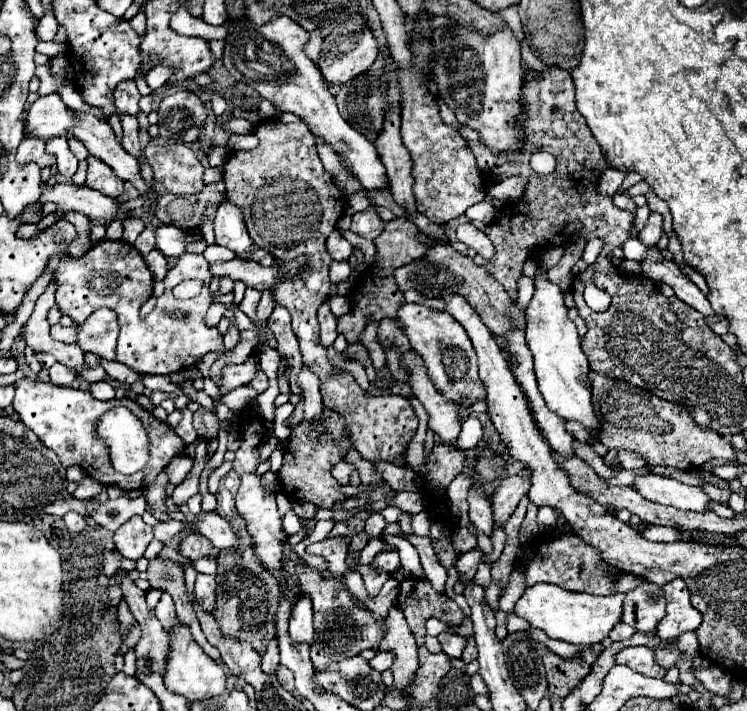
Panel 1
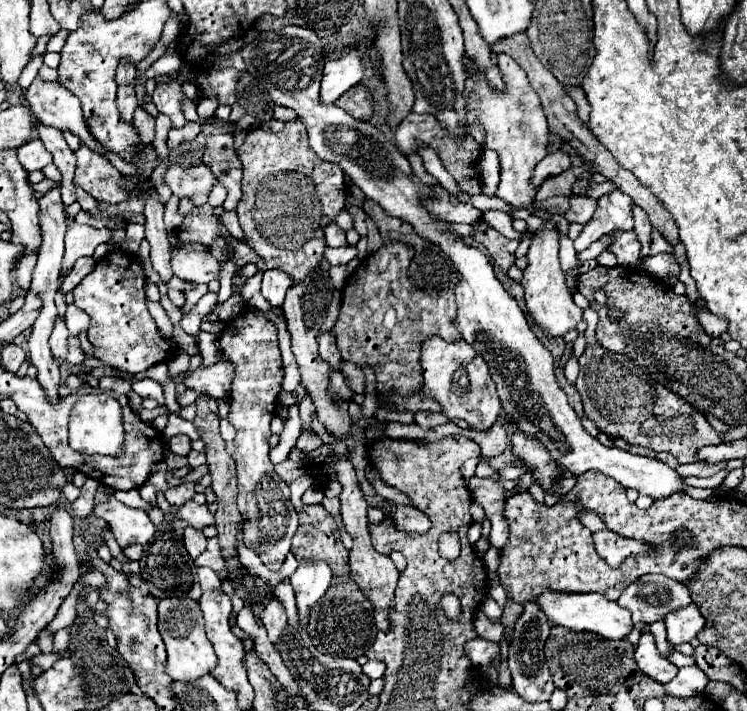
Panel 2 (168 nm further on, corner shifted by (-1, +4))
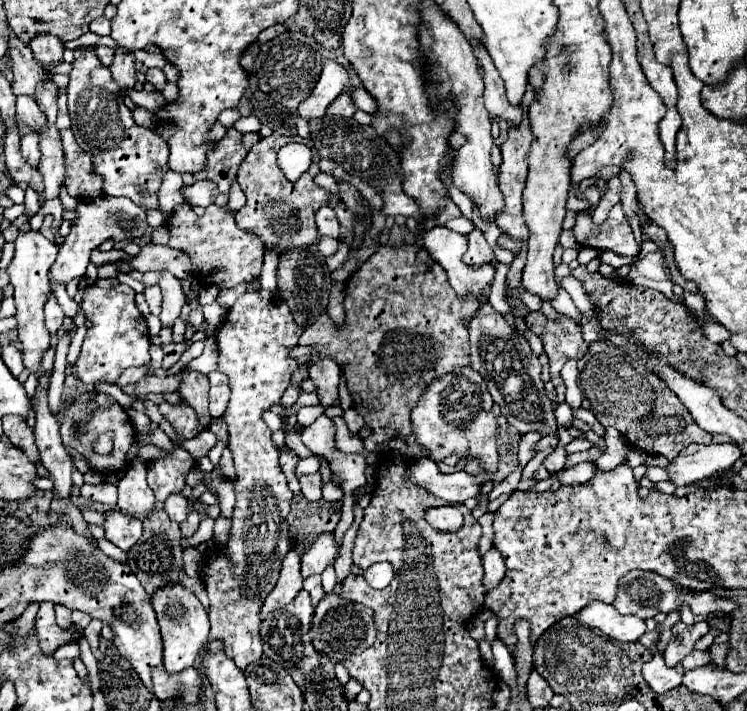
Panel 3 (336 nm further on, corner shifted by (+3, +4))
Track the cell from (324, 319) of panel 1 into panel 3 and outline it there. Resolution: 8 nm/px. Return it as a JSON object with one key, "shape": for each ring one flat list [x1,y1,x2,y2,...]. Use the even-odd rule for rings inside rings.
{"shape":[[321,359,315,361,309,367,309,377,315,383,319,403,323,407,335,407,339,405,337,385,339,385,339,365,333,359]]}

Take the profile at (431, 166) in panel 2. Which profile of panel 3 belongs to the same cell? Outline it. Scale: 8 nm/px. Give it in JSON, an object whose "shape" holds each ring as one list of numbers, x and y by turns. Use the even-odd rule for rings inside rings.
{"shape":[[363,87,351,89,349,95,353,97,353,101,355,101,355,105,357,105,359,109,363,109,363,111,367,111,367,113,375,113,375,111,377,111,377,103,375,103,375,99,373,99]]}

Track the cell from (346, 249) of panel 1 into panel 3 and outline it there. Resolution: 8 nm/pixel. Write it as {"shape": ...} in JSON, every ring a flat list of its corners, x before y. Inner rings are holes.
{"shape":[[321,207,315,213,315,221,317,221,319,235,327,235,327,237,335,237,335,239,339,237,339,221,331,207]]}

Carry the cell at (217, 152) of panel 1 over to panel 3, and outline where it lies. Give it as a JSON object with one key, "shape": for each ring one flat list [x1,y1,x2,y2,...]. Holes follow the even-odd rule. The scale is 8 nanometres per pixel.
{"shape":[[227,129,219,145,207,155,207,165,195,175,197,181,213,181,221,193,229,193,229,187,237,175,239,165,247,157,247,149,241,141,243,133,237,129]]}

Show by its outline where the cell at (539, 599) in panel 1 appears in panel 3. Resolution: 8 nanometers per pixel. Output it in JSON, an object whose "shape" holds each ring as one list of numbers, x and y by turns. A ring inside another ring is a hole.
{"shape":[[593,601,585,609,581,609,575,619,583,625,603,631,607,637,617,641,639,641,639,637,647,631,645,621,633,615,621,615,613,605]]}

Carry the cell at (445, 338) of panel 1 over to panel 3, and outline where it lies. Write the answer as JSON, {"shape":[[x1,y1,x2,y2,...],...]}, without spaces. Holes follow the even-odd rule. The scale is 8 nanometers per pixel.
{"shape":[[459,367,441,379,435,379,417,407,411,413,411,425,417,437,417,445,425,449,435,463,443,463,449,455,459,455,459,459,477,459,483,473,473,475,475,483,483,487,493,481,497,471,497,423,491,411,493,399,487,391,483,377,471,367]]}

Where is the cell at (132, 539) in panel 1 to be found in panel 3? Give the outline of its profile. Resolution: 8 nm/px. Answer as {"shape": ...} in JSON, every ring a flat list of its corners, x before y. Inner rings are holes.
{"shape":[[115,509,105,513,103,529,105,529,105,537,113,545,117,545,121,551,129,551,139,541,143,533,143,523,137,517]]}

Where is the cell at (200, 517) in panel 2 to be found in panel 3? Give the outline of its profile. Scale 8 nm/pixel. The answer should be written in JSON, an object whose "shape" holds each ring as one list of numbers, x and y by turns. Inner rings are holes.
{"shape":[[175,493,175,495,169,495,165,499,165,511,169,515,169,519,181,523,187,519,187,499,181,495,181,493]]}

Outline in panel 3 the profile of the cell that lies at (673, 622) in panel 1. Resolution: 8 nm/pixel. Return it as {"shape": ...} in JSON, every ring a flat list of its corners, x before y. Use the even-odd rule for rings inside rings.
{"shape":[[699,621,695,625,685,625,685,623,677,623,673,627,673,635,671,641,663,653,667,667,675,667,681,663,683,657,687,657,689,653,693,653,695,643,709,631,707,621]]}

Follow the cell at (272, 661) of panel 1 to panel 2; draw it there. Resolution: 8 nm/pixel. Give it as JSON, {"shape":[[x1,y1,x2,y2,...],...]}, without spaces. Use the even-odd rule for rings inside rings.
{"shape":[[271,599,271,603,263,609,263,625,265,625,265,629,267,629,269,641,271,641,273,647,277,649,279,639,281,639,281,635,283,635,283,629,287,627,285,611,283,611,283,607,279,607,277,599]]}

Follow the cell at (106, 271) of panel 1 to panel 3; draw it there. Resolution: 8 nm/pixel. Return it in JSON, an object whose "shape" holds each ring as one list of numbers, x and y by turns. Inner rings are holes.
{"shape":[[93,285,85,289,85,299,81,307,85,311,85,317,93,325,87,329,81,355,75,363,77,377,83,383,97,383,97,381,115,383,123,373,123,369,149,363,151,339,149,339,147,323,137,311,133,299,135,299,135,291,127,285,117,285,113,289,101,289]]}

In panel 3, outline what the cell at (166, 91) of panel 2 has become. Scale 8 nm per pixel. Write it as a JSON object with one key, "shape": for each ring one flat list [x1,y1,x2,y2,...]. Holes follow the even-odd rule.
{"shape":[[147,69,145,77,147,77,147,83,151,83,157,91,161,91,167,85,167,79,165,79,161,69]]}

